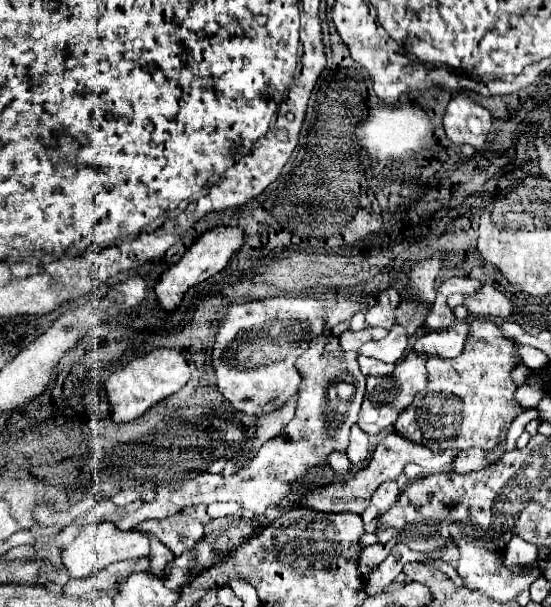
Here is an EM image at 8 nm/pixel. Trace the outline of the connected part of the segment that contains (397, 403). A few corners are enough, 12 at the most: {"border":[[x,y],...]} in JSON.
{"border":[[411,350],[367,392],[357,426],[367,434],[395,424],[425,390],[427,356]]}

